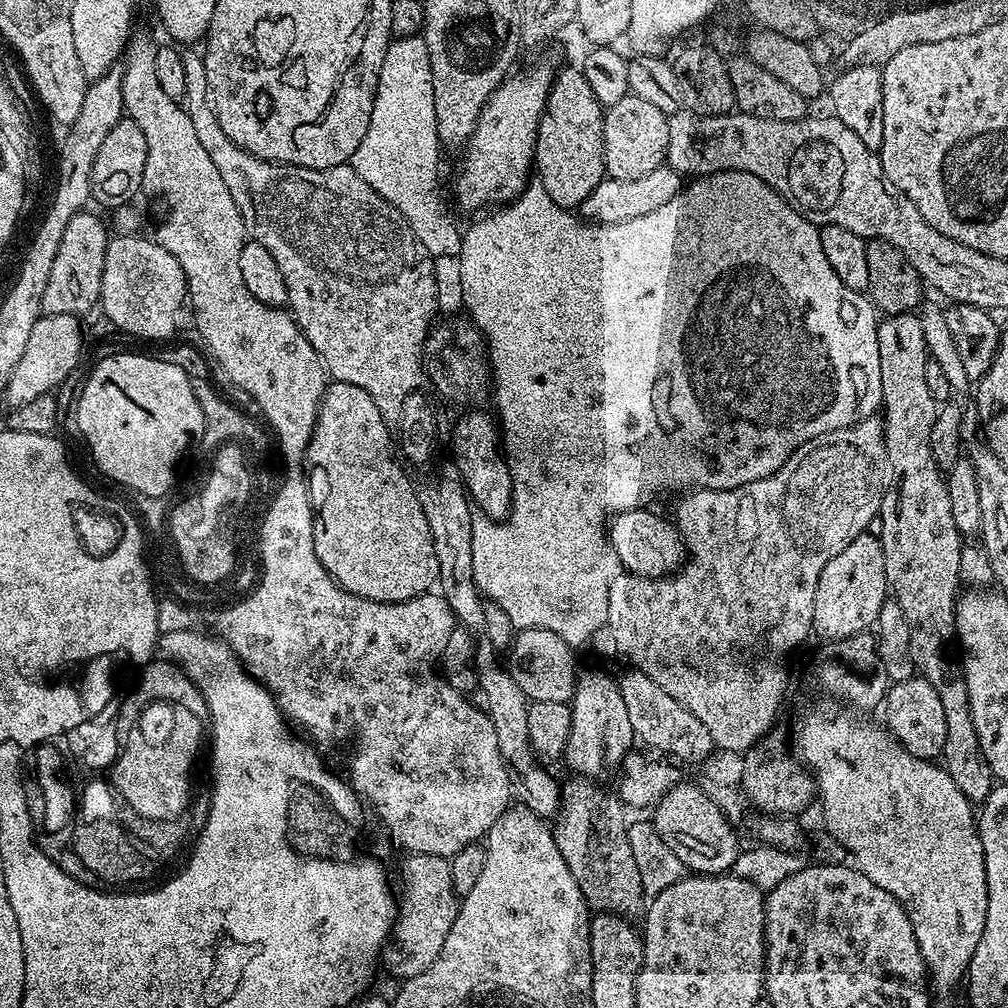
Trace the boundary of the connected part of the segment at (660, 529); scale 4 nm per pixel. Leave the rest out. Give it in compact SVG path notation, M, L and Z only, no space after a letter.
M647 507L618 512L606 524L608 544L614 550L621 569L634 576L645 576L656 580L659 576L670 576L684 567L686 553L684 540L671 519L663 520Z

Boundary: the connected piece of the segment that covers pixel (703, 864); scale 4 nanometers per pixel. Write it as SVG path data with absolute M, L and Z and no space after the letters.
M674 784L669 793L657 801L652 823L666 846L684 864L685 869L699 875L723 875L738 856L738 840L733 825L711 795L692 784Z

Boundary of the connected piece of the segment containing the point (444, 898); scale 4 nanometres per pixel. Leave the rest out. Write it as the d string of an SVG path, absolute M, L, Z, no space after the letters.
M408 854L403 857L398 884L398 915L392 934L382 949L382 964L397 980L405 981L422 974L438 958L450 917L458 907L458 897L452 890L449 861L443 856Z

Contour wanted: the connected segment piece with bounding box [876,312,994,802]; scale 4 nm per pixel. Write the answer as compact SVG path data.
M899 312L897 316L885 315L877 323L876 333L878 334L878 358L880 359L880 373L882 374L882 398L880 399L880 403L882 405L882 423L884 426L884 445L886 446L886 458L888 459L888 479L884 486L884 497L880 500L880 514L878 517L878 528L880 524L878 539L880 541L884 565L886 566L886 582L888 583L891 595L898 602L898 606L902 606L902 614L906 614L906 626L910 626L910 654L912 655L913 669L919 675L923 676L924 679L928 680L930 686L934 686L934 690L938 690L938 698L942 701L942 710L946 710L946 746L942 753L942 766L950 774L950 778L954 778L954 786L958 786L958 790L968 800L982 802L992 793L994 777L991 766L989 766L982 754L982 742L978 742L978 730L974 730L974 722L970 718L968 695L966 694L961 665L957 661L956 664L952 661L952 652L948 649L950 646L953 647L956 635L956 602L958 599L956 587L961 587L962 584L960 579L960 545L962 537L959 530L954 526L954 513L950 510L948 481L945 473L934 462L934 454L930 450L930 430L934 430L934 418L938 411L938 402L934 398L934 394L930 394L930 389L926 387L926 366L930 362L926 338L924 337L919 315L912 312Z

